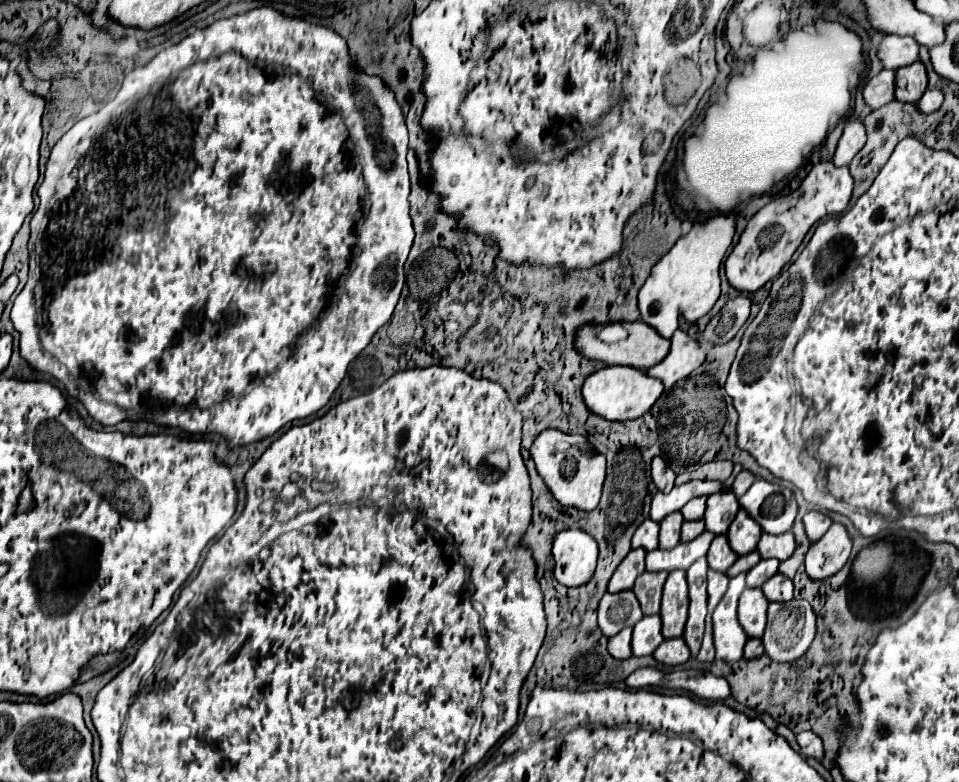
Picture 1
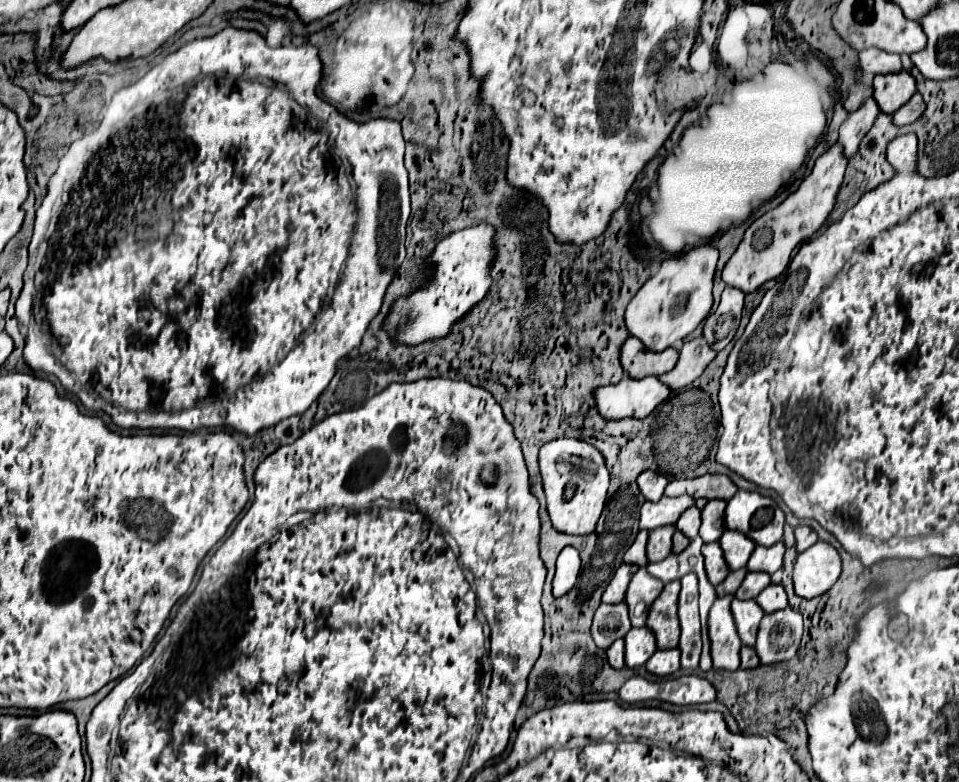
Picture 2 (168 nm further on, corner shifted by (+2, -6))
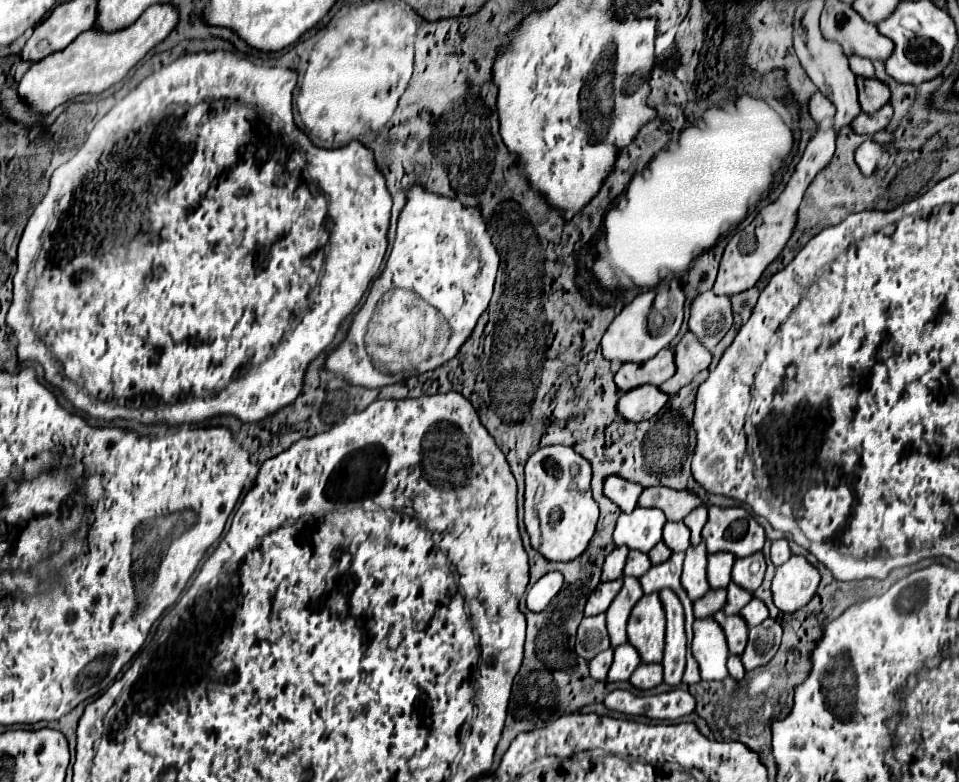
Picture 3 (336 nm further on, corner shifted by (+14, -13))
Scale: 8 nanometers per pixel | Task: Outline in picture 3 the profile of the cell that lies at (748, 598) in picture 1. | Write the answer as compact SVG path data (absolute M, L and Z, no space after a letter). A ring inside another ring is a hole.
M718 611L714 615L714 619L722 625L726 641L728 641L728 649L732 655L742 655L744 647L746 647L746 635L748 635L748 625L740 615L726 615L722 611Z

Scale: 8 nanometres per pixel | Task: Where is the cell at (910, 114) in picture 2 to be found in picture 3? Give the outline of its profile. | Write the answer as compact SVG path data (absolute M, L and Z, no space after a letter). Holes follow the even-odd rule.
M884 105L884 109L880 109L880 113L874 113L874 115L860 113L860 117L856 117L852 127L860 135L874 137L878 131L882 131L890 123L890 119L892 119L892 105Z

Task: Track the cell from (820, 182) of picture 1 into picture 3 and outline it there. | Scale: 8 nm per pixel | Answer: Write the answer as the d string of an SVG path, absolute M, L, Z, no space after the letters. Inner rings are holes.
M818 129L818 133L810 139L800 163L796 165L796 171L794 171L792 179L788 181L782 195L774 203L766 205L756 215L756 219L746 229L738 231L730 239L730 243L726 245L722 261L720 261L720 271L718 271L714 289L712 289L716 295L732 297L732 295L742 293L742 291L746 291L746 289L750 289L758 283L764 269L782 253L782 249L790 241L790 237L794 233L794 227L796 227L796 221L798 221L798 207L804 199L804 193L806 193L808 185L812 183L812 179L830 163L832 155L834 155L834 149L836 149L836 133L832 129L828 129L828 131Z

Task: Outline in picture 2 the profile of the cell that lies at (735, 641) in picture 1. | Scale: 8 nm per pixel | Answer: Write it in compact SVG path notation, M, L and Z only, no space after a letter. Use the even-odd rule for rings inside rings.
M724 596L714 602L708 616L708 634L712 642L712 660L716 670L738 670L740 668L740 636L730 612L734 596Z

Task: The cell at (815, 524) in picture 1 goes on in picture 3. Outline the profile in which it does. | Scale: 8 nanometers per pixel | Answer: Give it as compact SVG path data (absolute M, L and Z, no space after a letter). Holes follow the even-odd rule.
M778 539L778 541L772 543L772 563L776 567L782 565L782 563L786 563L790 557L792 557L792 551L790 551L788 539Z

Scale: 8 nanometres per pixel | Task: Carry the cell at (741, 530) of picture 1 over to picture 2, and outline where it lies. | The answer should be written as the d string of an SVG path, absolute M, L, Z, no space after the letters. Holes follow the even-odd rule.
M724 530L722 538L718 542L724 550L724 558L726 558L726 564L730 570L744 568L752 550L756 548L756 544L752 544L752 540L744 538L744 534L740 534L736 530Z

